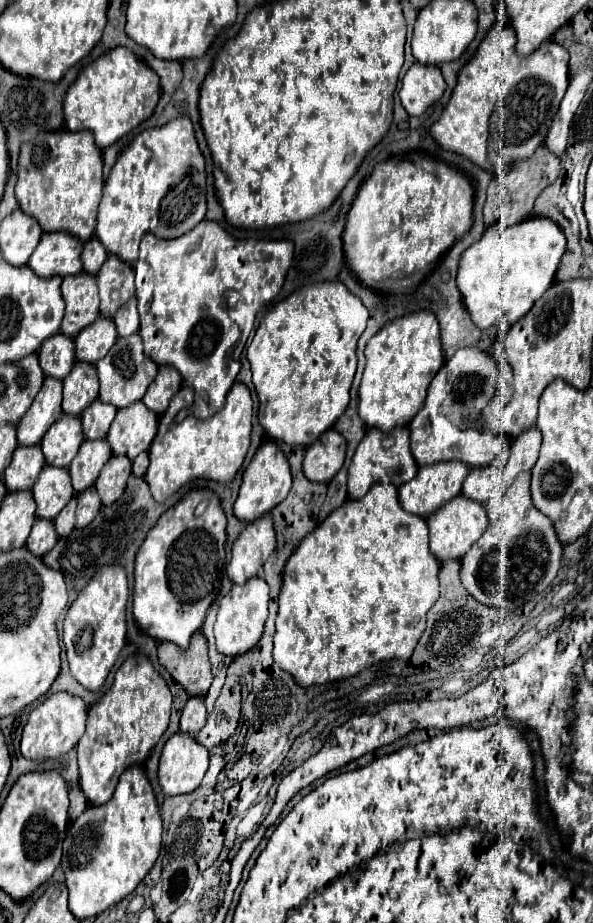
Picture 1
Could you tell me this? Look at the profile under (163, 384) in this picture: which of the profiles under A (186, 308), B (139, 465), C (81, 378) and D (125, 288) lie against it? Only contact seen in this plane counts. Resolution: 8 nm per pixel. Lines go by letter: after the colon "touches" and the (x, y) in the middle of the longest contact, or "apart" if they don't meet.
A: touches (177, 370)
B: apart
C: apart
D: apart

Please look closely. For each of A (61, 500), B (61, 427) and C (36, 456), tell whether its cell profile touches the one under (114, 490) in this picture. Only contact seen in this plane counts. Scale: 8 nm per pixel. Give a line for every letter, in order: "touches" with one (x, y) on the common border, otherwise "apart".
A: apart
B: apart
C: apart

